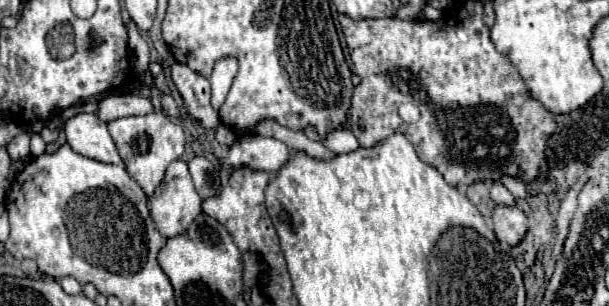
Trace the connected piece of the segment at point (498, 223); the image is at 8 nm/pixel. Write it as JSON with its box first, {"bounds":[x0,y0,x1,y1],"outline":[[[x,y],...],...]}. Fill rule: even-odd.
{"bounds":[492,204,528,246],"outline":[[[496,204],[492,212],[492,226],[496,232],[496,238],[508,246],[518,244],[526,230],[528,230],[528,218],[518,206],[508,204]]]}

